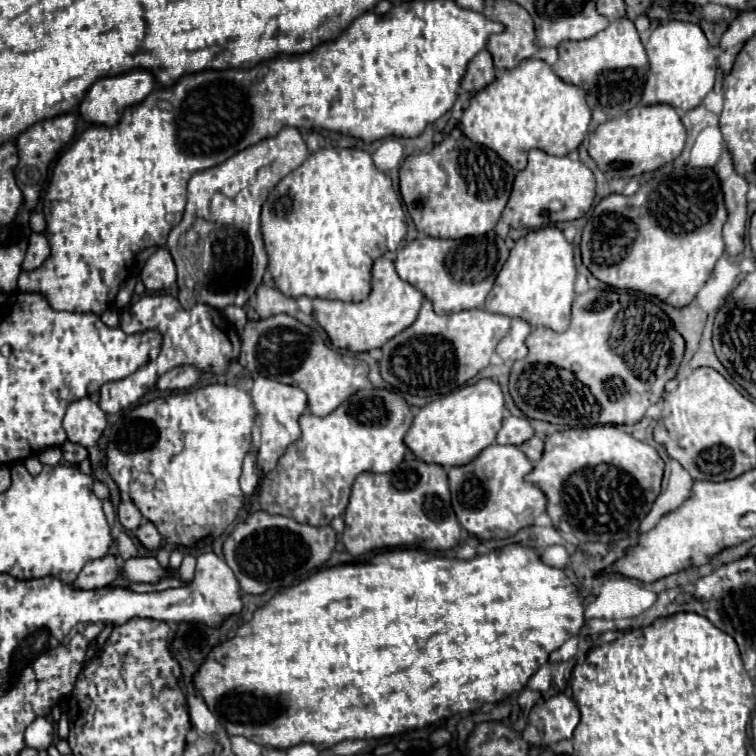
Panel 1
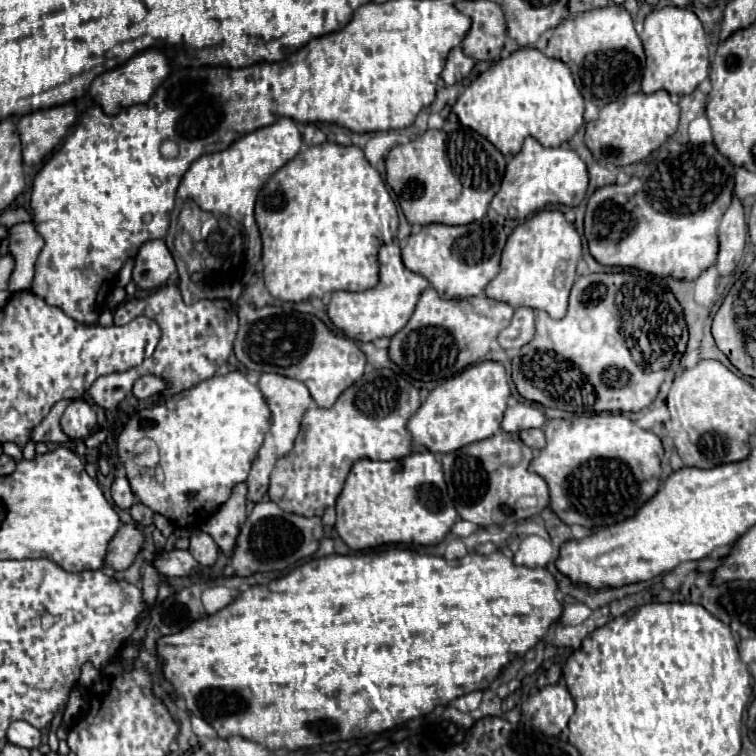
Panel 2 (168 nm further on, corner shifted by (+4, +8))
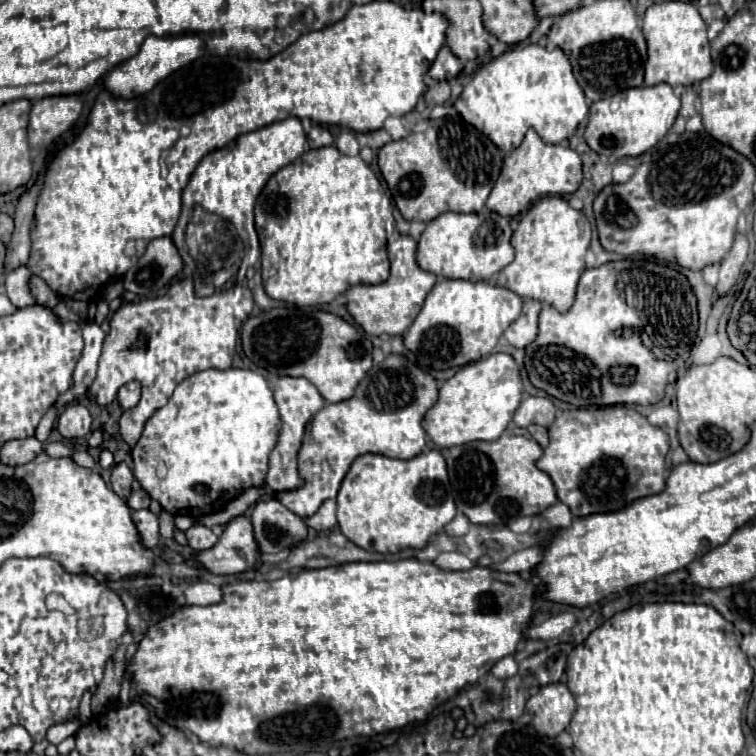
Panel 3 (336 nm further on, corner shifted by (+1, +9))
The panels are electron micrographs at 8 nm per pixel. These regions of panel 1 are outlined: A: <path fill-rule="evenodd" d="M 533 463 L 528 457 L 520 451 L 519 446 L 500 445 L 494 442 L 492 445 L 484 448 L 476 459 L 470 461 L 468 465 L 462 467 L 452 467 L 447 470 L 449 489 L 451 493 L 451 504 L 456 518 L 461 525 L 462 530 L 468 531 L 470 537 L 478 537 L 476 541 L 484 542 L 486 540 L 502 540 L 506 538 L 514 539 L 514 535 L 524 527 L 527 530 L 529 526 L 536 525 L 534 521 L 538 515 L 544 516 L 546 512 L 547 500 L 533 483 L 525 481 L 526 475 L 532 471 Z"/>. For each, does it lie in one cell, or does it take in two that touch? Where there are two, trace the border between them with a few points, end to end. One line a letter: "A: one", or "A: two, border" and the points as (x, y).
A: one

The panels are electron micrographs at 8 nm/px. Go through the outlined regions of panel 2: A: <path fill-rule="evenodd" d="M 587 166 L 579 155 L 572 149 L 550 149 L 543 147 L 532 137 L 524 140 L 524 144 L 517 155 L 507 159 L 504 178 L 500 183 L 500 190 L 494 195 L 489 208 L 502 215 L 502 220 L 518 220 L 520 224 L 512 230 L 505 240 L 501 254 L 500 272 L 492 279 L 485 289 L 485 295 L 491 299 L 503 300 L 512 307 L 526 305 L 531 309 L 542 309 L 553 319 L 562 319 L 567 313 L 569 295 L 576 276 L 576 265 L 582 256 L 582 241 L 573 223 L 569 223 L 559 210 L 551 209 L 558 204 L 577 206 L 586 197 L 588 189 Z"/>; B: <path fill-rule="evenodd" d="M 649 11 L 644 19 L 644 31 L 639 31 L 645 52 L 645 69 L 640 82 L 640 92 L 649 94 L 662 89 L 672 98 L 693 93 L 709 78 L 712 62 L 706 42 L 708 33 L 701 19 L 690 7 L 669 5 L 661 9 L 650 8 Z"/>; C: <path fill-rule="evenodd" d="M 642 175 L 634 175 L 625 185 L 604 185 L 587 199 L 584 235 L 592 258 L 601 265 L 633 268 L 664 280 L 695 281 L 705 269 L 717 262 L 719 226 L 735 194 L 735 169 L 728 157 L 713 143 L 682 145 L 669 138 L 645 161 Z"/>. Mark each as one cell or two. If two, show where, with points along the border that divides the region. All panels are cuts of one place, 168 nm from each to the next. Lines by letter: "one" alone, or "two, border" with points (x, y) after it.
A: two, border (550, 208), (545, 207), (535, 211), (520, 222)
B: one
C: one

